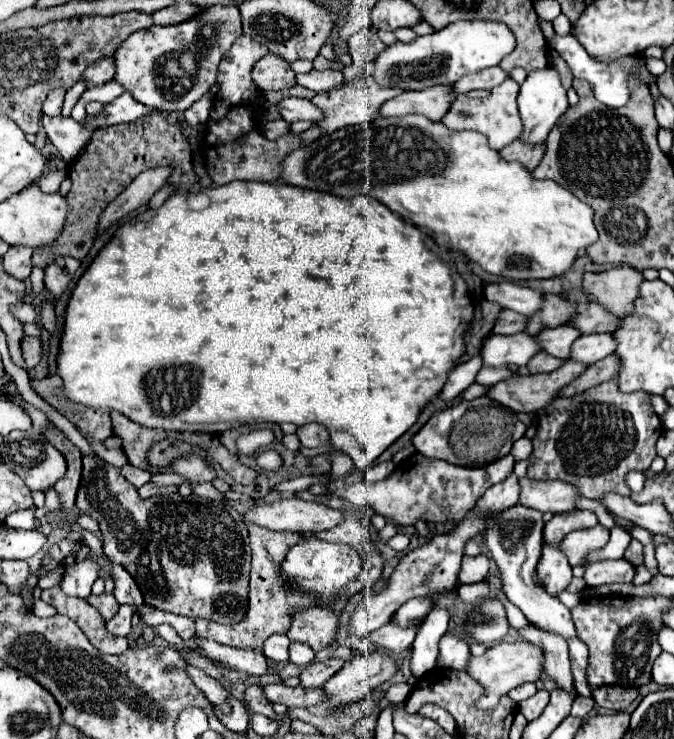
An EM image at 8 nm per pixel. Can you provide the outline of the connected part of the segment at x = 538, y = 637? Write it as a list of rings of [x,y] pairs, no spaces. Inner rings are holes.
[[[529,624],[525,630],[519,630],[519,634],[543,650],[545,674],[557,684],[557,688],[577,698],[575,686],[573,686],[573,672],[571,672],[567,642],[561,636],[535,628],[533,624]]]

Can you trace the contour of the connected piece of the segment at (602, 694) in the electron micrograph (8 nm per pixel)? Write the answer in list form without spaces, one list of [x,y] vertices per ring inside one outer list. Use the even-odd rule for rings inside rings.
[[[599,686],[593,690],[593,698],[601,708],[625,710],[637,698],[637,690],[623,686]]]

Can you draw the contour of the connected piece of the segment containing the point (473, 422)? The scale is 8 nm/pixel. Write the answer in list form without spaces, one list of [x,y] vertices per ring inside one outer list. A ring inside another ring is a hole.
[[[477,398],[473,402],[459,402],[453,408],[437,412],[429,422],[413,436],[413,446],[427,458],[441,458],[457,466],[485,466],[511,452],[515,440],[525,434],[527,426],[513,414],[513,410],[495,404],[489,398]]]

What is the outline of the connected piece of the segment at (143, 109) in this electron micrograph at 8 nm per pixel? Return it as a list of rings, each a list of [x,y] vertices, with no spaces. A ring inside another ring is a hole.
[[[123,92],[119,98],[115,98],[111,104],[105,106],[105,116],[97,116],[97,118],[87,116],[85,122],[93,124],[95,128],[103,128],[121,122],[133,122],[139,116],[147,116],[147,112],[155,112],[155,110],[137,102],[131,92]]]

